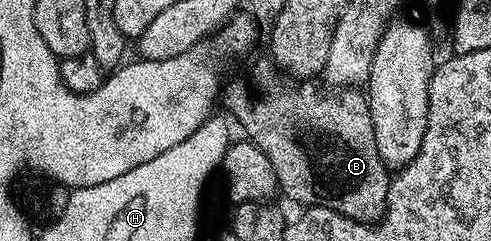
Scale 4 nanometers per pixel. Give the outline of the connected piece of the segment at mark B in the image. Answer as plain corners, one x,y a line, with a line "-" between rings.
261,68
251,69
249,80
253,83
253,92
257,96
248,96
247,93
241,92
230,102
229,108
237,115
237,120
241,123
242,130
245,131
242,133
244,133
252,144
259,146
259,150
263,150
263,154
267,154
267,158
271,161
271,170
275,170
275,178
277,179
280,195
282,197
285,195
287,199
301,204
297,206
330,208
336,212
344,212
347,218
351,218
360,224
378,223
381,217
385,215
385,203
387,202
387,194
389,193
391,172
390,169
386,168
383,158
379,158
379,146
375,146
375,130
371,126
371,114
369,113
369,101
366,93
353,86
322,87
320,83
317,85
317,82
298,82
280,70
272,71
264,72

